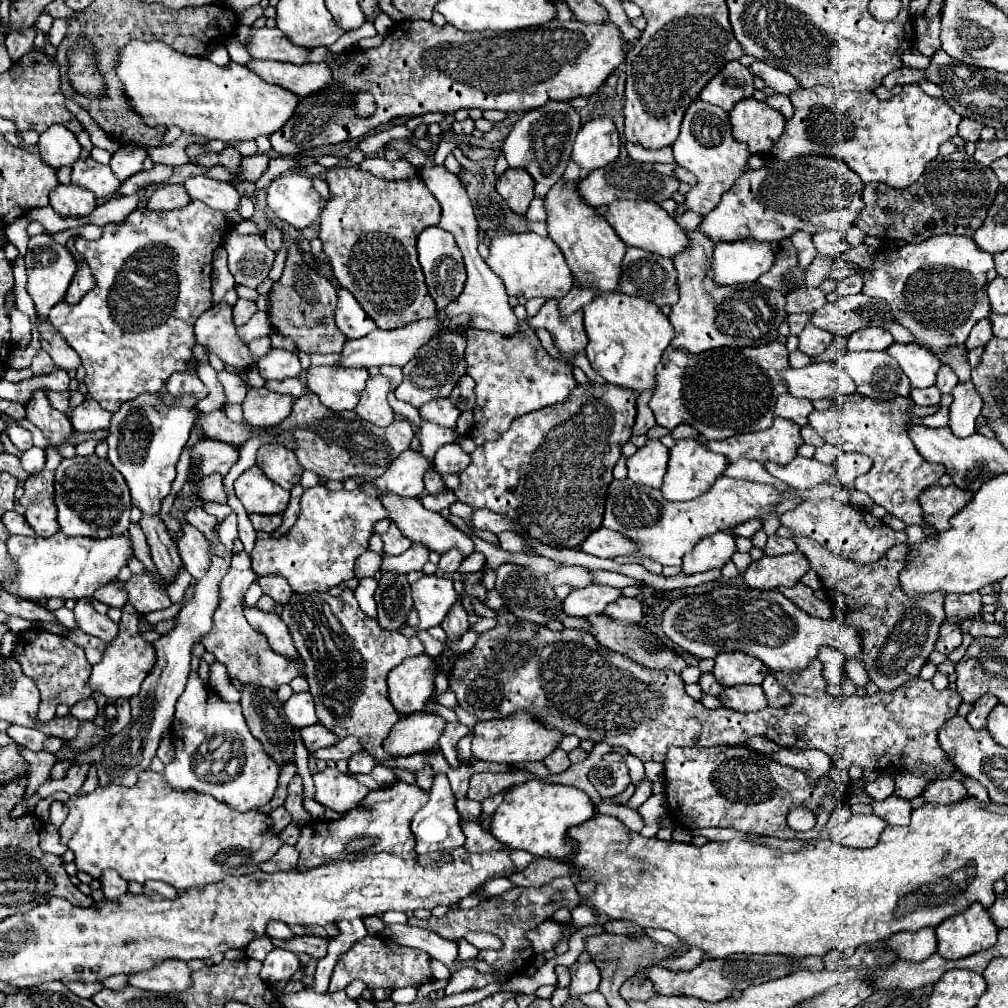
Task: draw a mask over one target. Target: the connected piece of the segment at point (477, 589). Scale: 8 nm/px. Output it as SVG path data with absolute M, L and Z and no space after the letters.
M482 571L466 573L466 575L462 575L462 577L464 577L464 591L466 591L466 595L474 595L474 597L478 597L480 601L484 601L484 597L486 597L486 589L480 585Z

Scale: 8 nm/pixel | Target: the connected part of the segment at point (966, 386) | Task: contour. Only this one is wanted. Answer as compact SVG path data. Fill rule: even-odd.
M970 381L958 383L952 389L954 401L950 405L950 421L948 427L956 437L968 437L976 431L976 417L982 409L982 397L976 393Z

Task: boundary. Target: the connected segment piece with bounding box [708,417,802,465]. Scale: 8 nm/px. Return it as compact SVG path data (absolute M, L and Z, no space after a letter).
M774 417L774 425L770 429L742 433L724 441L708 441L708 447L726 455L730 463L738 461L740 457L748 457L754 461L772 459L780 465L786 465L792 455L796 455L800 443L800 427L788 419Z

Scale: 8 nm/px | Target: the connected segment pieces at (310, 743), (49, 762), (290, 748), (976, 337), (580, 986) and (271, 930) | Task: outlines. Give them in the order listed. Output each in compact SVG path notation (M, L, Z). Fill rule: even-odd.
M316 723L316 725L310 725L310 727L304 727L300 731L302 735L302 741L306 745L306 749L310 753L314 753L316 749L322 749L322 747L332 747L340 741L340 737L336 733L332 733L330 729L326 729L322 723Z
M22 749L20 755L30 763L30 773L28 773L28 787L24 791L22 801L28 801L34 793L36 787L40 787L46 779L50 779L50 771L54 767L54 763L58 761L58 757L54 753L48 751L30 751L30 749Z
M232 681L232 683L242 693L240 705L244 709L244 719L248 723L248 729L262 743L264 751L270 753L270 757L278 763L278 767L282 767L284 763L294 761L294 733L292 733L292 725L290 725L288 717L284 715L282 703L278 701L276 693L270 691L270 689L256 689L254 685L240 685L238 681Z
M980 319L980 321L972 327L972 333L970 333L968 341L966 341L966 347L968 347L968 349L984 347L990 339L992 339L992 323L990 323L990 319Z
M582 953L578 961L570 967L572 971L572 983L570 983L570 999L580 1001L580 995L596 991L600 985L600 971L598 967L590 961L588 953Z
M270 921L268 927L266 927L266 935L276 937L276 939L290 939L292 931L288 929L288 925L284 925L280 921Z

